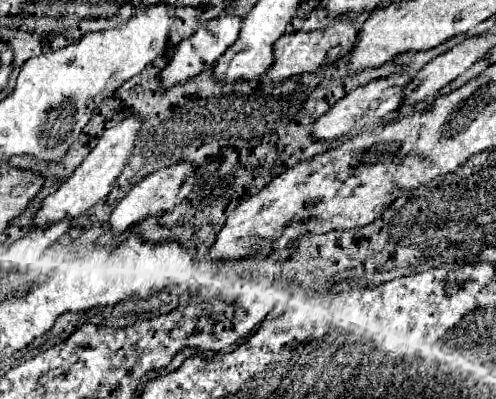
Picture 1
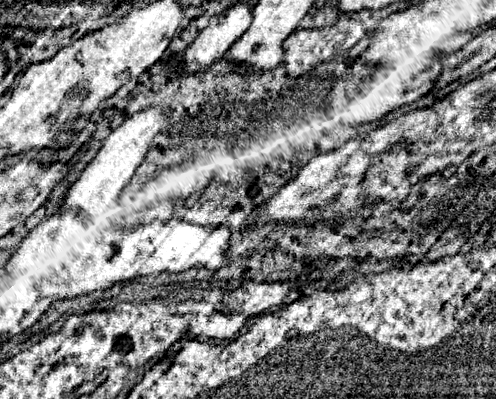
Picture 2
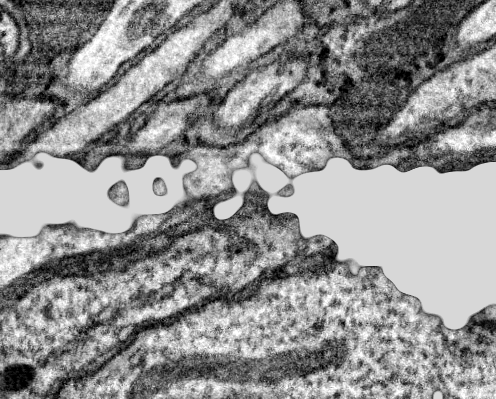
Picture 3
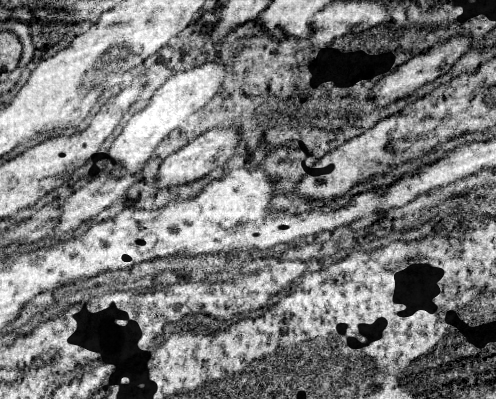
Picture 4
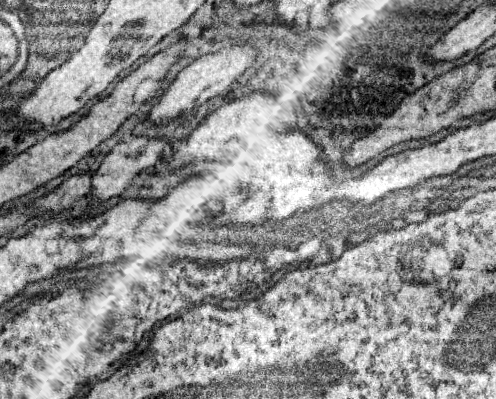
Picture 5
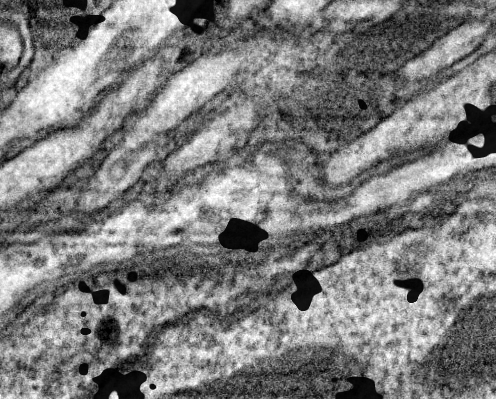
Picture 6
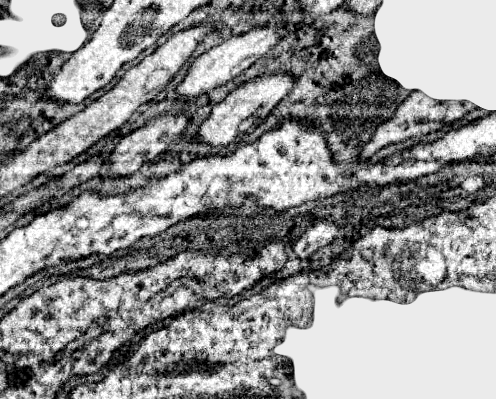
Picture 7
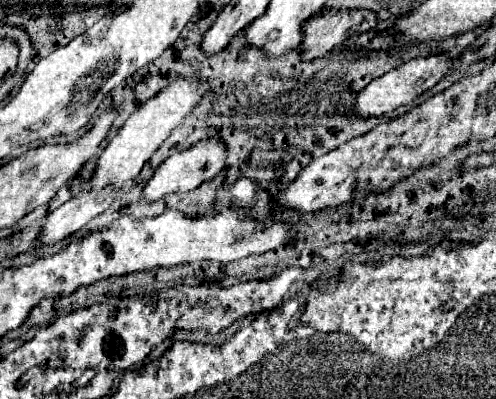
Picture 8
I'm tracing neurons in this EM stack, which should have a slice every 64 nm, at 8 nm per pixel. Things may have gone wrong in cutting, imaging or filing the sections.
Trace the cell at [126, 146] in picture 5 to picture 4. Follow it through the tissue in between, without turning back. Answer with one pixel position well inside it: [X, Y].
[102, 192]

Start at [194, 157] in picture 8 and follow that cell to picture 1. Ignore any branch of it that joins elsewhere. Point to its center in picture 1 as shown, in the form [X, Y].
[160, 193]

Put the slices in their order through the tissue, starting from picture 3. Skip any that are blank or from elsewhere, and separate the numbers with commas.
3, 7, 5, 6, 4, 8, 2, 1

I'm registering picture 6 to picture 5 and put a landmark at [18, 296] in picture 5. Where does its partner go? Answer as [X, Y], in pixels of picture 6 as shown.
[23, 291]

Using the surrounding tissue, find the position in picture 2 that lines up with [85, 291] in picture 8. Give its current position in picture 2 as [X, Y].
[92, 286]

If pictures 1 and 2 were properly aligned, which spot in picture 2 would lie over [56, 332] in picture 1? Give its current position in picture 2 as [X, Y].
[55, 325]

